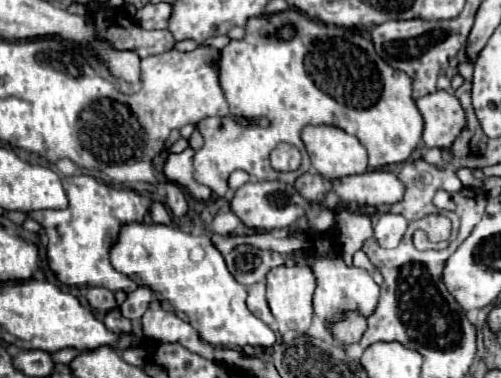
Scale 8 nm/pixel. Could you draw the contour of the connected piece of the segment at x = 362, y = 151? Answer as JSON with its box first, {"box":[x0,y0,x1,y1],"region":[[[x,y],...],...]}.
{"box":[300,126,368,180],"region":[[[304,126],[300,134],[306,152],[310,154],[312,168],[318,170],[326,180],[336,180],[350,174],[362,174],[368,170],[368,154],[366,148],[358,142],[356,136],[346,134],[342,128],[336,126]]]}

